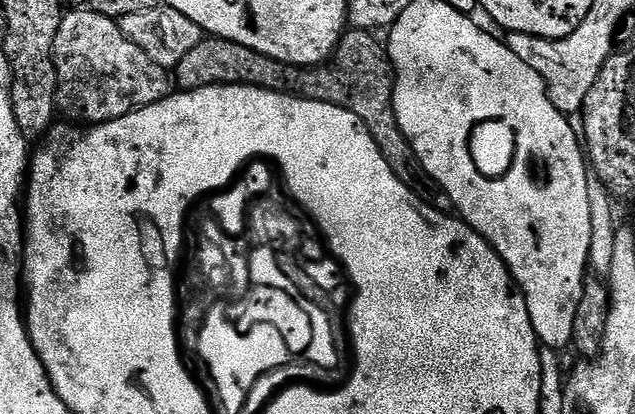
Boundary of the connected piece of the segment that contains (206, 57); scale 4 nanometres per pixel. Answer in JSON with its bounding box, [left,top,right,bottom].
[172,29,454,211]

